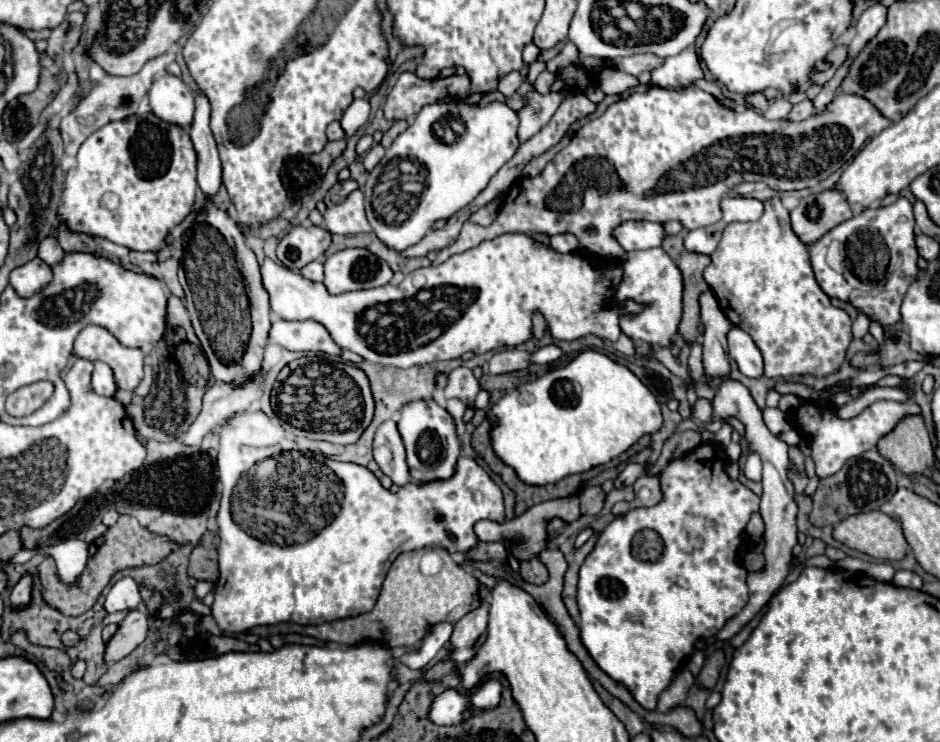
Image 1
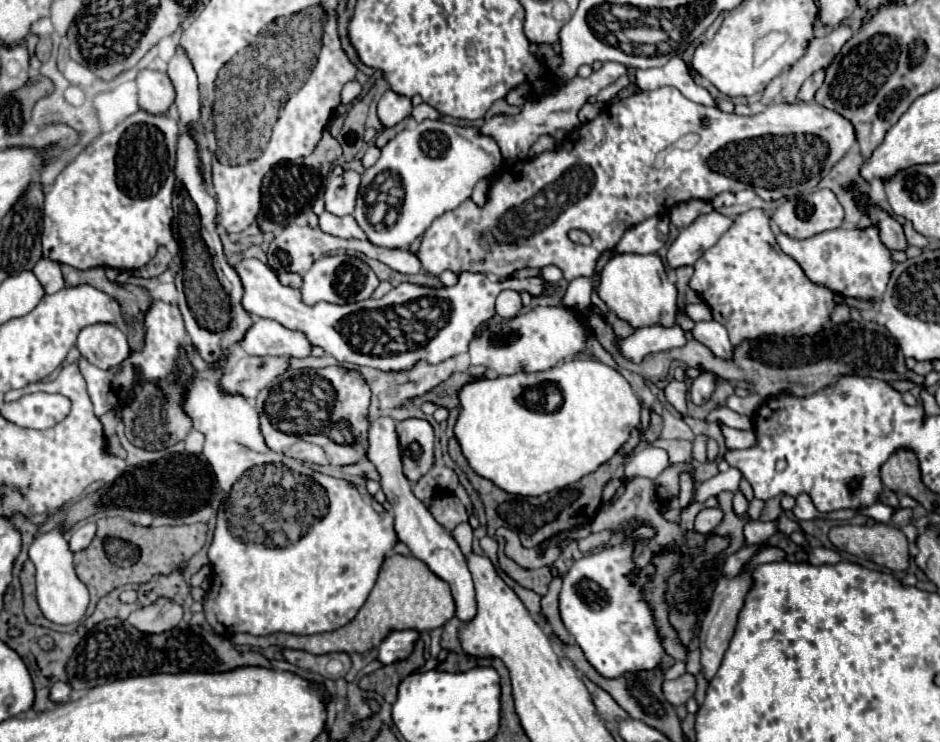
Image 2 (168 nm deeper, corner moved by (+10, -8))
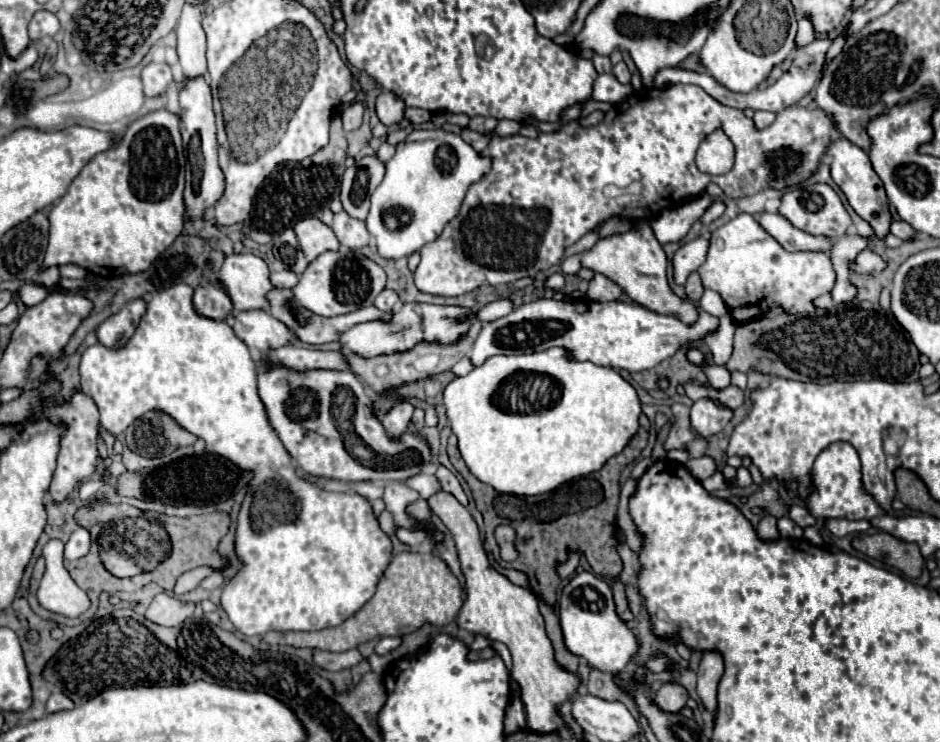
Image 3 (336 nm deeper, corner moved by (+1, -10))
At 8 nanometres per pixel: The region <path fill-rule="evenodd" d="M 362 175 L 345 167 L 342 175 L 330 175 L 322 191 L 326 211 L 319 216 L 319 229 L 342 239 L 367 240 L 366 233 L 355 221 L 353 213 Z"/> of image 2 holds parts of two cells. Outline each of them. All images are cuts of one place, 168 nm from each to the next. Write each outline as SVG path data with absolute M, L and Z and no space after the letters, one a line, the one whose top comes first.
M348 166L345 167L342 175L330 175L321 195L326 205L325 210L337 216L353 214L360 188L360 179L362 179L362 175Z
M324 211L319 216L319 229L342 239L352 241L367 240L366 233L359 227L353 214L337 216L329 213L329 211Z

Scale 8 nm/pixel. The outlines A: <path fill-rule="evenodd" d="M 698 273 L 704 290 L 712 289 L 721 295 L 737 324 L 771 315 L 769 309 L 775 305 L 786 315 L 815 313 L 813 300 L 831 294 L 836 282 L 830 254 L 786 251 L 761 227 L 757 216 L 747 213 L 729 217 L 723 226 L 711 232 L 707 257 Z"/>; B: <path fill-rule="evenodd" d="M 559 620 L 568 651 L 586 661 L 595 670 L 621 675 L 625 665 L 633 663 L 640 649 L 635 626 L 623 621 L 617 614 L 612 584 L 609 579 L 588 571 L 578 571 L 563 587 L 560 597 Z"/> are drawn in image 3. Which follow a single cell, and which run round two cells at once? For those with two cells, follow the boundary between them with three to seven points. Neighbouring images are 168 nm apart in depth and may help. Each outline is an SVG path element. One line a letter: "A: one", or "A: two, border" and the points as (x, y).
A: one
B: one

